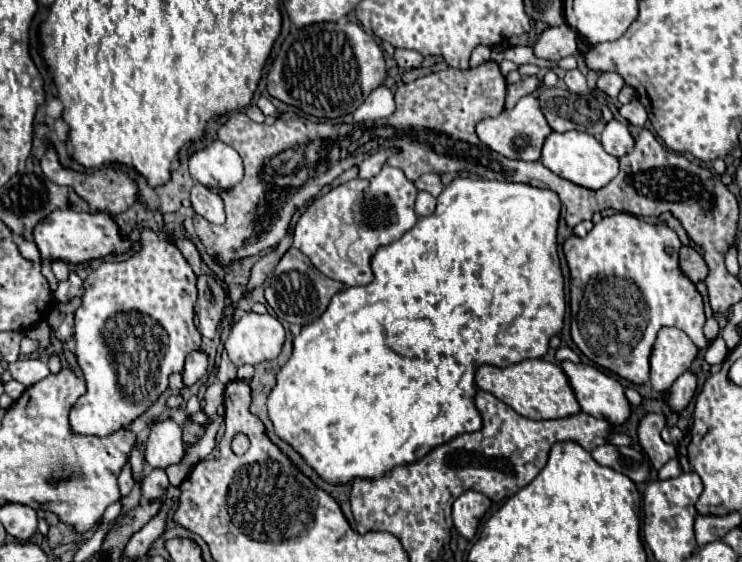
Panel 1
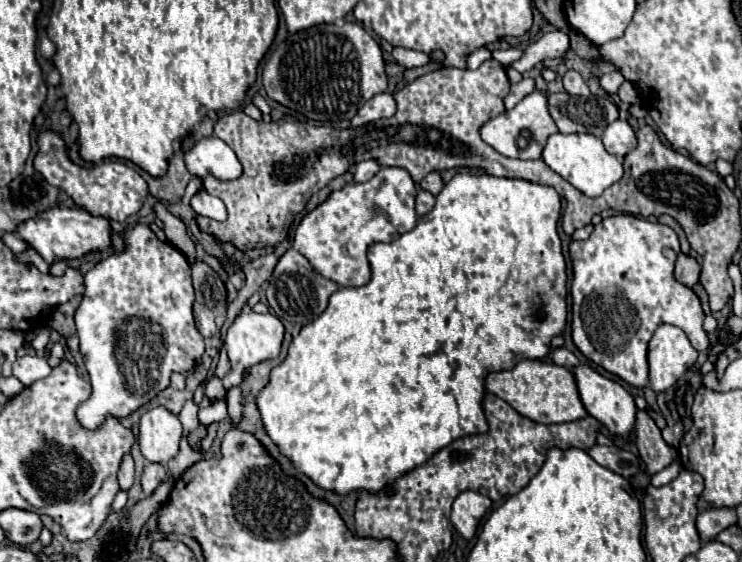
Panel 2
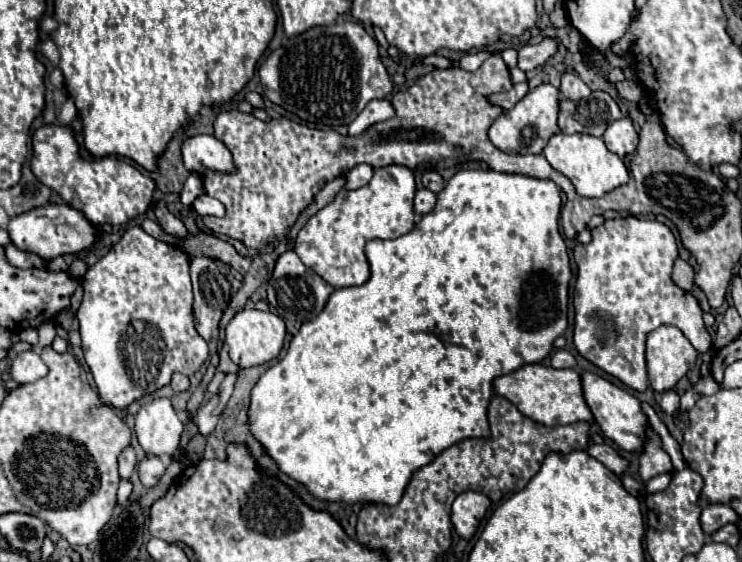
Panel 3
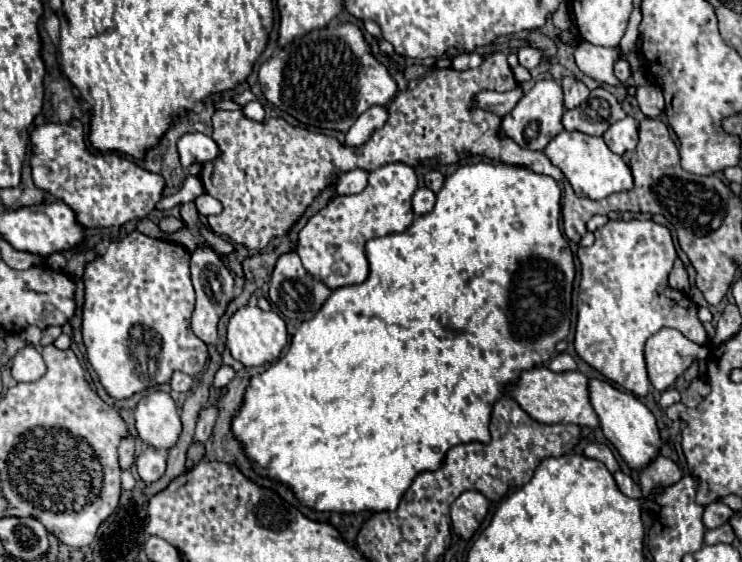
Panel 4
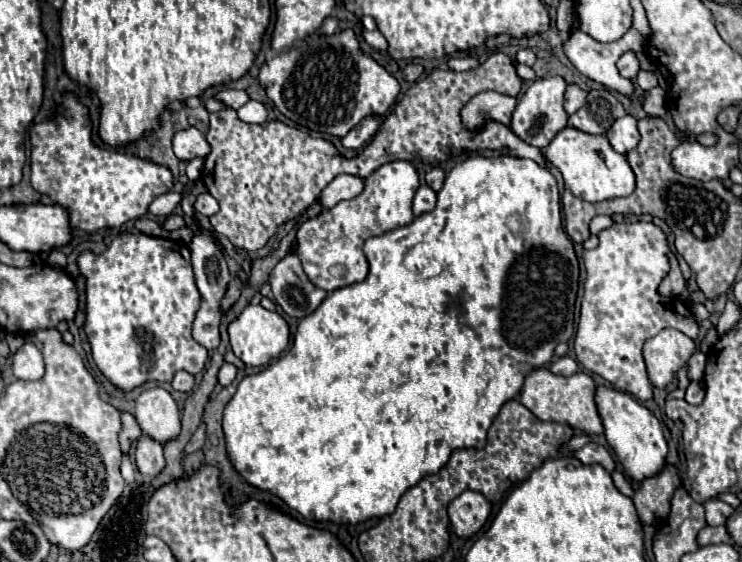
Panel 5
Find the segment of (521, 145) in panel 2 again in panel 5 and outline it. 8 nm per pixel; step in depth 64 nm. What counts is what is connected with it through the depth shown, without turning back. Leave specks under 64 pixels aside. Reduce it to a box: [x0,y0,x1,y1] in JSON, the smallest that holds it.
[512,76,568,150]

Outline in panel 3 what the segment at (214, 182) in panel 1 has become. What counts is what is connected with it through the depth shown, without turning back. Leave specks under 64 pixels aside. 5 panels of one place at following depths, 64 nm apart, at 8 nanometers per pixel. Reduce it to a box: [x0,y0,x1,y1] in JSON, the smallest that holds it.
[182,134,234,174]

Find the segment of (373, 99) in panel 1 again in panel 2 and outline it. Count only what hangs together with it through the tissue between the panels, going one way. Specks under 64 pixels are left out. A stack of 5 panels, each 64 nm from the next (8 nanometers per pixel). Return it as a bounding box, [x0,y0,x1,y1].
[352,92,396,128]

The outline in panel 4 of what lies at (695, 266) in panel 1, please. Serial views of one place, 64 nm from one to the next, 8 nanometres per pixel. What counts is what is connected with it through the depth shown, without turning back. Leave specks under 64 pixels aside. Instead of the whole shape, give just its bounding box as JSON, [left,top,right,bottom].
[668,258,690,292]

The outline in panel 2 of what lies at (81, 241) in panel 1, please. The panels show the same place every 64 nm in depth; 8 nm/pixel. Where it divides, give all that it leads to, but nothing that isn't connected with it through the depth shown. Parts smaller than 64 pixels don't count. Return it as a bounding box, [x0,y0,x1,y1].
[14,208,110,264]

